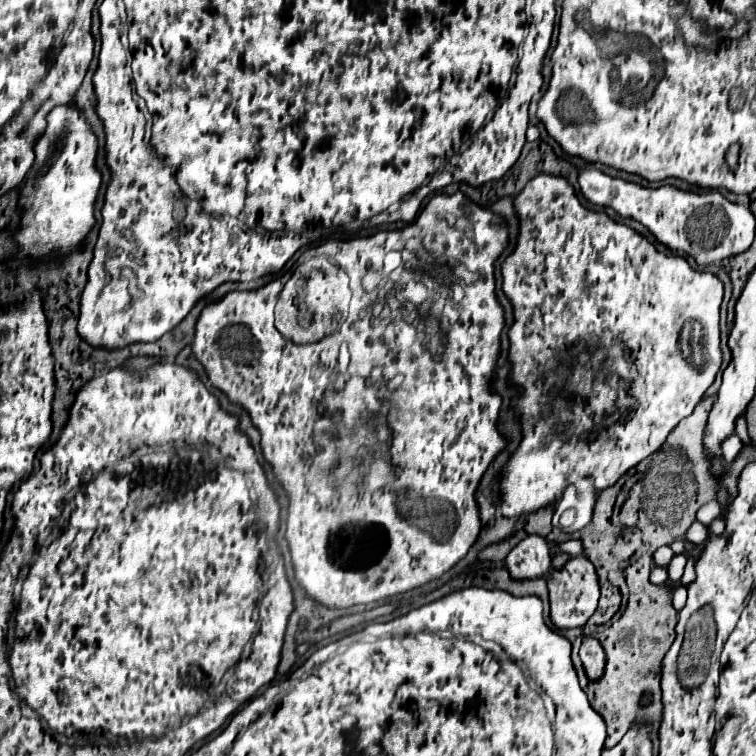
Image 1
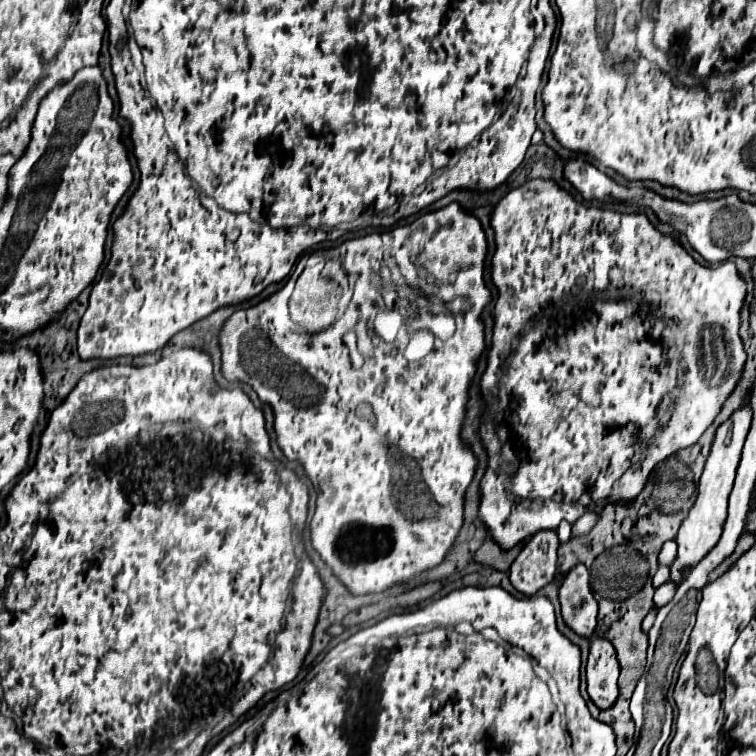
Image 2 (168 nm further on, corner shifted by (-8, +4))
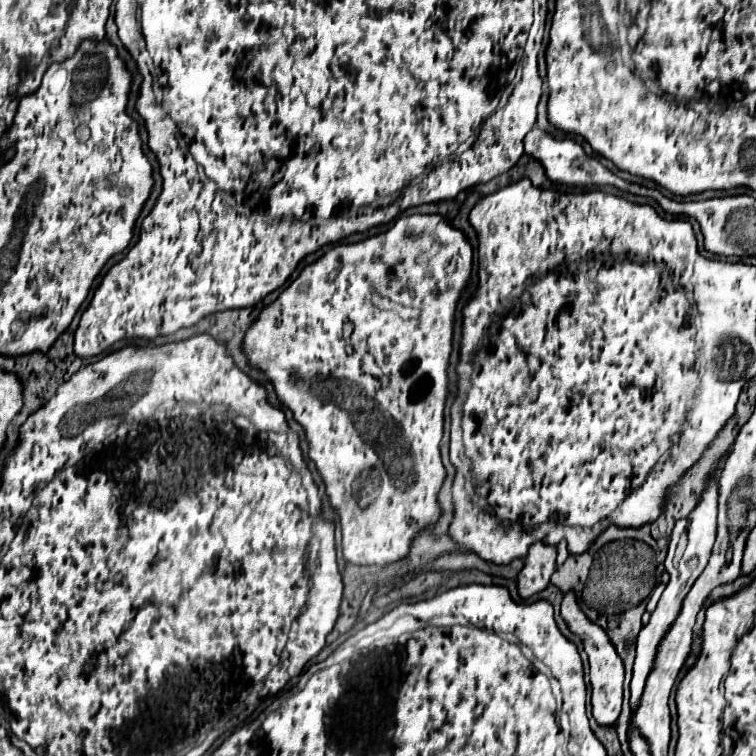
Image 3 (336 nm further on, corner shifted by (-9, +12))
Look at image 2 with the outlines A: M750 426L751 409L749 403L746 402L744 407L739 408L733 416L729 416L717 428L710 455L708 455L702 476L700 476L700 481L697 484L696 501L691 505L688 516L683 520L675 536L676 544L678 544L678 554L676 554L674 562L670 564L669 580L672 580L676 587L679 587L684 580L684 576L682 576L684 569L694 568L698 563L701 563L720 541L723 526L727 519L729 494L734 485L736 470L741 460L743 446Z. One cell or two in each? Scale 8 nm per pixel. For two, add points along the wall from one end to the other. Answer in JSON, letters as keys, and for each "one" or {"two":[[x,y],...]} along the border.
{"A":"one"}

